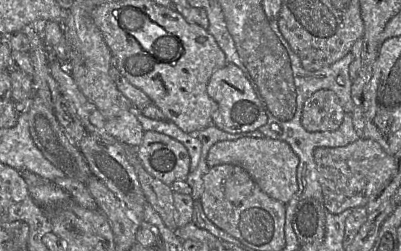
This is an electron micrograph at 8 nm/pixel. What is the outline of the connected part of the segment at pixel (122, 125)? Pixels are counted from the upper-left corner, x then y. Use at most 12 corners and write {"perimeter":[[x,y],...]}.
{"perimeter":[[135,110],[107,119],[111,136],[138,148],[144,130]]}

